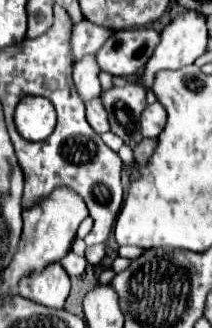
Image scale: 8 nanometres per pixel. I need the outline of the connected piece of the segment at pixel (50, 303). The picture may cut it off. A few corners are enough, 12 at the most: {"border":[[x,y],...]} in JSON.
{"border":[[60,262],[24,276],[18,292],[62,308],[70,276]]}

